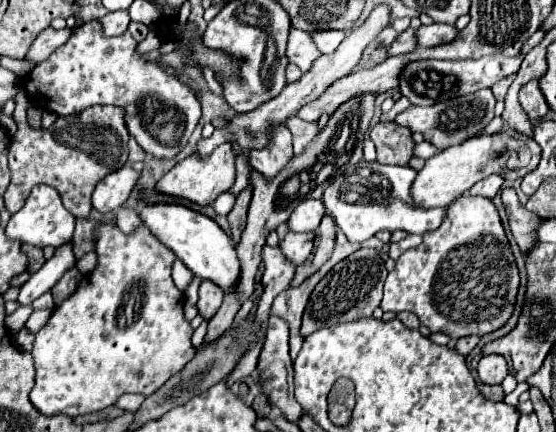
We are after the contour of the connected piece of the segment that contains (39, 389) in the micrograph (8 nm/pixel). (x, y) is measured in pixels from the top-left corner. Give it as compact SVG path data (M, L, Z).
M102 224L98 226L96 230L96 254L98 254L98 266L94 272L90 272L88 276L82 278L82 282L78 284L76 292L66 298L52 314L52 318L48 320L48 324L36 334L36 342L34 342L34 350L32 350L32 356L34 356L34 368L36 368L36 382L34 382L34 388L30 392L30 402L46 416L54 416L54 414L66 414L66 416L78 416L78 414L88 414L88 412L98 412L102 408L108 408L112 404L116 404L116 400L122 396L122 394L144 394L144 396L150 396L154 394L158 388L164 386L164 382L168 378L172 378L174 374L178 374L184 364L188 364L192 360L192 356L196 354L196 350L192 348L190 344L190 338L192 338L192 326L186 322L184 318L184 296L182 292L174 286L172 282L172 262L176 260L176 256L170 252L170 248L166 248L156 236L152 236L152 232L146 228L146 226L140 226L134 234L124 234L118 230L118 226L114 224Z

